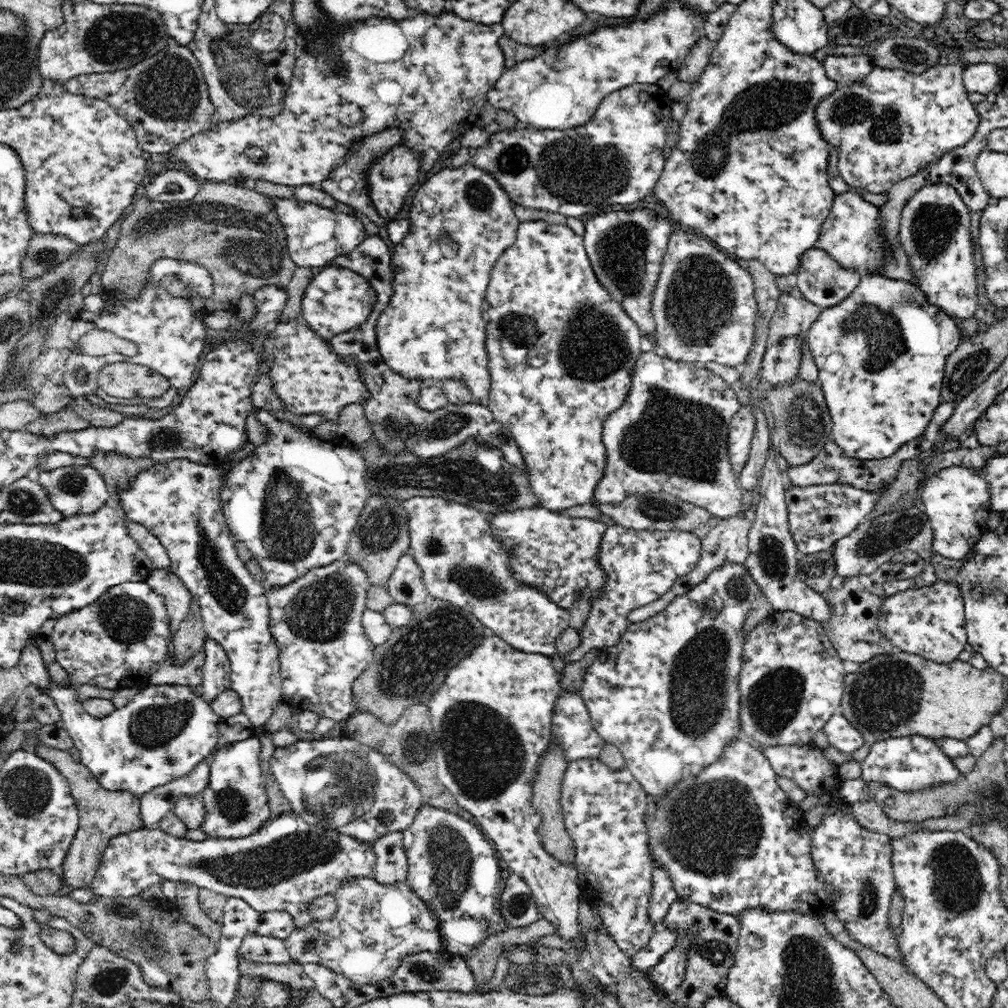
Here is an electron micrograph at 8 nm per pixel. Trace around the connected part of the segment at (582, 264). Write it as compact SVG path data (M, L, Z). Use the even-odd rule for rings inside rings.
M545 220L521 222L516 231L516 240L497 258L491 272L485 296L484 316L487 323L485 350L488 353L489 392L487 407L500 425L511 432L523 459L528 465L528 483L537 495L541 507L560 512L574 506L588 504L593 500L599 484L606 473L606 445L603 444L603 422L611 412L618 411L627 400L631 390L631 372L635 360L642 354L642 329L624 312L623 305L614 302L608 292L596 279L594 268L587 256L583 236L568 225L548 224Z

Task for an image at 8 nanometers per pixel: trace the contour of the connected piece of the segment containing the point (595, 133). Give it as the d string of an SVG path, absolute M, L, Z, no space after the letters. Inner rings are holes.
M632 84L605 96L592 118L573 129L538 130L527 126L525 129L504 129L490 135L486 148L470 150L461 147L451 155L440 155L442 168L456 168L472 161L474 165L490 171L510 195L513 204L552 211L566 217L596 216L611 204L634 204L651 196L655 184L665 165L664 150L667 140L666 128L671 119L670 105L674 100L663 88L654 84Z

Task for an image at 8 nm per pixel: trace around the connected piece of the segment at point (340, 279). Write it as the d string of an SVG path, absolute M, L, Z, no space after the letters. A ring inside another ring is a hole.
M328 265L321 268L308 284L301 298L301 314L309 327L325 339L358 330L371 315L372 307L378 300L378 293L359 273L341 266Z

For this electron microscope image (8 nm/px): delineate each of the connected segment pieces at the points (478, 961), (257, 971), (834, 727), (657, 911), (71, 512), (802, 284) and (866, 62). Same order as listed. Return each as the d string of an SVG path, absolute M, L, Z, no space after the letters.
M541 917L532 924L521 927L506 927L505 930L489 935L484 942L474 946L472 954L466 958L468 966L477 978L476 987L487 984L496 969L498 956L507 948L519 944L533 944L538 937L555 934L556 927Z
M237 954L239 972L241 976L258 976L269 980L291 984L297 991L311 991L316 988L314 981L303 972L303 965L299 963L288 964L260 964L250 962L241 954Z
M837 711L830 720L824 724L822 730L826 733L829 746L834 746L840 752L852 754L861 746L864 746L864 735L856 730L841 712Z
M664 867L655 868L652 875L652 894L648 906L649 922L658 928L662 925L664 916L671 908L671 904L679 899L674 890L672 879L668 878L668 871Z
M65 465L49 471L37 471L34 477L50 497L54 510L62 513L65 518L97 512L111 497L99 469L92 465Z
M811 248L802 256L794 278L802 296L823 309L851 295L860 283L862 272L840 266L824 249Z
M868 53L855 56L828 55L823 58L822 65L824 65L828 77L839 83L840 86L867 78L875 68L872 57Z

